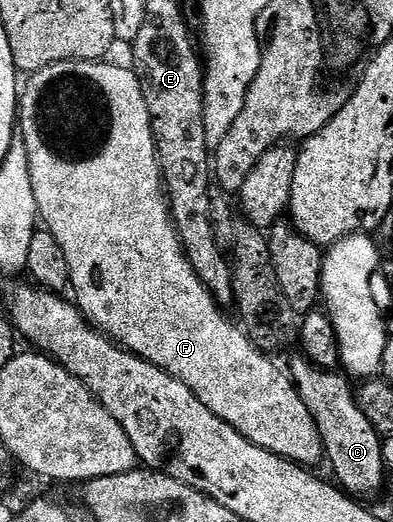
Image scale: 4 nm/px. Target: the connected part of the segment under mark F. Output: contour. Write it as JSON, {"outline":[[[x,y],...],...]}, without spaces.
{"outline":[[[73,59],[72,61],[64,61],[63,63],[57,63],[56,65],[48,65],[44,69],[33,72],[29,76],[30,79],[25,80],[24,86],[20,91],[20,138],[26,142],[26,148],[28,149],[28,165],[30,166],[30,176],[32,177],[32,193],[36,193],[36,205],[38,206],[38,214],[41,222],[44,224],[45,230],[52,233],[52,237],[56,237],[56,241],[60,241],[60,249],[64,249],[64,257],[68,257],[68,269],[70,270],[70,287],[72,292],[74,291],[73,298],[76,300],[76,306],[83,315],[86,316],[89,322],[93,323],[95,327],[104,335],[109,335],[111,339],[120,347],[126,348],[126,350],[132,352],[134,355],[140,356],[141,359],[146,359],[152,365],[156,365],[160,369],[167,371],[172,377],[176,377],[184,385],[188,385],[188,389],[192,389],[196,393],[196,397],[200,397],[200,401],[204,401],[204,405],[208,405],[208,409],[212,409],[212,413],[216,413],[216,417],[220,417],[228,425],[232,425],[241,433],[241,435],[248,441],[252,441],[256,445],[260,445],[264,449],[268,449],[272,453],[276,453],[280,457],[290,459],[293,463],[301,463],[303,467],[310,469],[315,465],[313,463],[323,462],[324,448],[322,445],[322,438],[318,432],[318,426],[316,421],[312,417],[312,413],[308,413],[308,405],[304,405],[304,401],[300,397],[300,393],[295,389],[294,382],[290,379],[289,374],[285,370],[282,371],[273,363],[271,356],[264,352],[248,338],[245,330],[237,322],[234,323],[225,315],[223,308],[214,300],[214,295],[209,288],[202,283],[200,277],[194,271],[189,260],[186,259],[186,250],[182,247],[182,239],[178,236],[178,229],[175,226],[172,218],[172,212],[170,210],[170,204],[168,202],[168,192],[164,186],[164,180],[162,178],[162,165],[158,157],[158,144],[154,141],[154,124],[150,122],[150,110],[146,104],[146,97],[143,91],[142,81],[137,70],[131,69],[129,66],[117,67],[116,64],[110,63],[111,61],[99,61],[97,59]]]}

